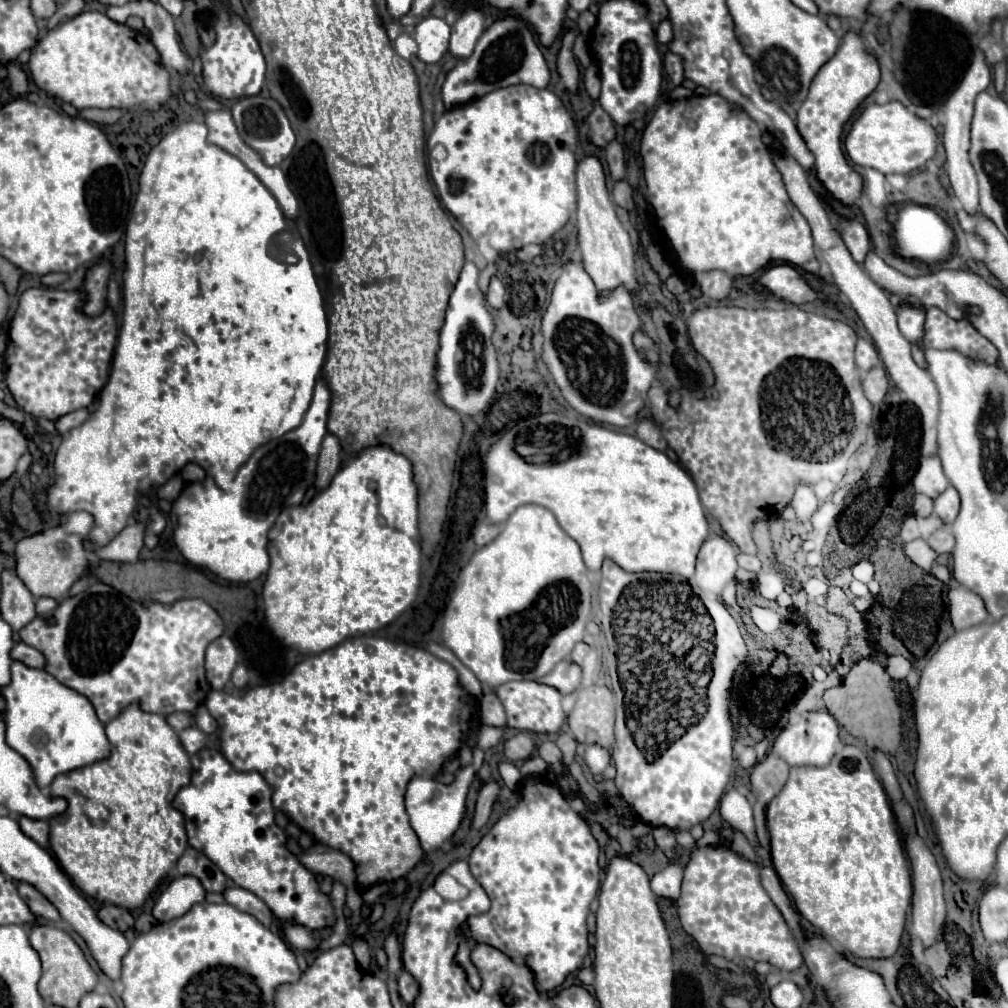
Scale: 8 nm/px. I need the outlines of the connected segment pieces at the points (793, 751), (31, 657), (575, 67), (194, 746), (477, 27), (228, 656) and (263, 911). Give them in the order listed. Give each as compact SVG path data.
M819 710L819 712L807 712L797 724L781 730L781 734L773 742L771 752L783 758L789 766L821 768L821 766L827 766L827 762L831 762L831 758L835 756L837 744L839 744L839 726L835 718L827 710Z
M19 642L19 644L11 650L11 656L13 656L13 660L21 660L21 662L25 662L25 664L31 666L31 668L45 668L45 664L47 664L45 656L43 656L39 650L35 650L33 646L27 646L27 644L23 644L23 642Z
M567 32L563 36L563 46L561 46L559 56L557 56L557 70L559 70L561 80L565 82L567 90L577 94L577 88L579 88L579 62L573 56L573 42L575 42L575 34Z
M189 726L187 730L181 730L179 740L181 740L185 752L189 752L189 754L195 754L205 746L205 734L195 726Z
M467 8L459 16L459 20L453 26L451 42L449 42L449 52L457 60L463 60L463 58L471 56L471 50L475 48L475 42L483 34L483 22L485 22L485 16L477 8Z
M225 634L213 640L207 646L205 654L205 670L207 670L207 680L211 684L211 690L223 690L225 684L229 682L237 662L239 654L233 640L227 638Z
M233 886L233 888L223 890L223 896L225 896L225 902L231 902L231 906L235 906L235 908L251 914L251 916L255 916L261 924L265 924L265 926L271 924L271 920L273 920L271 910L253 892L249 892L245 888L239 888L239 886Z

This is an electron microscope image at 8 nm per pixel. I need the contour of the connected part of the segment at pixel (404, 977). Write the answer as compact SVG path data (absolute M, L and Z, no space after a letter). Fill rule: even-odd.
M401 970L399 978L397 978L397 986L399 986L401 998L403 998L407 1004L413 1004L413 1000L415 1000L417 994L419 994L419 986L417 986L417 982L413 980L413 976L411 976L409 972Z

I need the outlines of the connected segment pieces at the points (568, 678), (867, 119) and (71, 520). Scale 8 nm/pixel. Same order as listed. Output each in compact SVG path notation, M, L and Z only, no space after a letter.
M563 660L559 662L547 676L543 676L539 682L547 684L547 686L555 686L555 690L559 690L561 694L571 694L573 690L577 690L577 686L583 680L583 670L579 664L575 664L573 660Z
M901 102L867 104L863 112L853 120L849 134L845 136L845 150L853 164L869 166L881 174L909 174L923 168L937 148L937 134L925 120L909 112Z
M73 512L65 518L61 518L61 524L55 528L49 528L41 534L23 538L17 548L17 576L23 580L23 584L29 588L29 592L39 596L51 596L55 600L61 600L67 596L69 588L77 578L81 578L87 570L87 552L83 548L83 540L87 538L89 530L93 528L93 516L87 512Z

